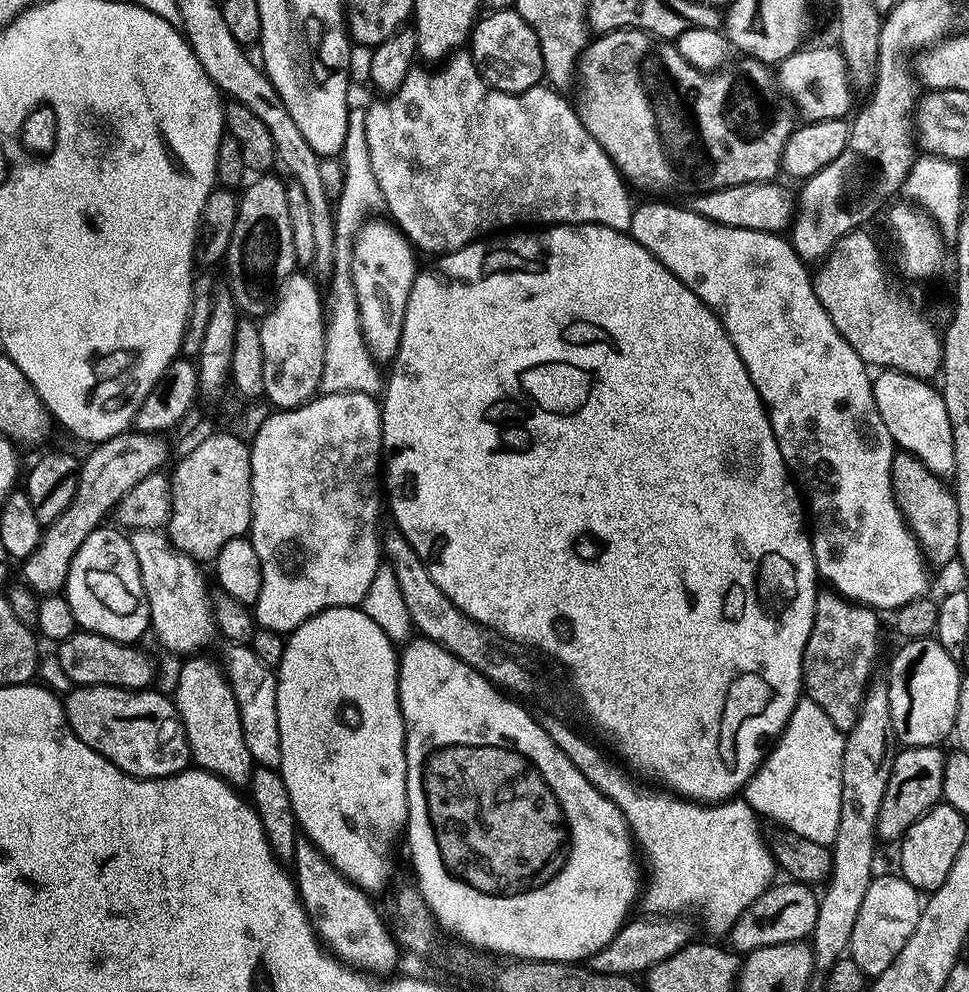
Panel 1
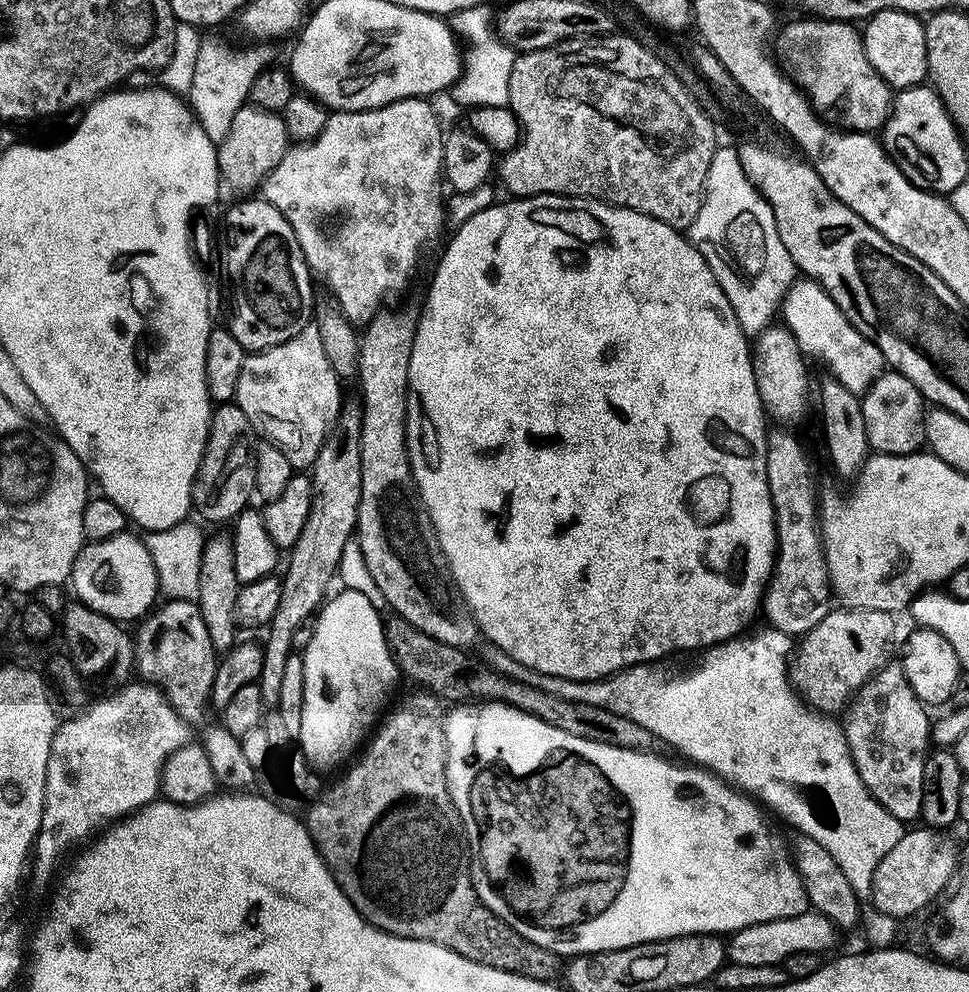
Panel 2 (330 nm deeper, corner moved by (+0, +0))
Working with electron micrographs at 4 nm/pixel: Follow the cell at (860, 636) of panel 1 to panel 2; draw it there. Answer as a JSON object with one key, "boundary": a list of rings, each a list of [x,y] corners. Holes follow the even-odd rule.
{"boundary":[[[893,662],[878,670],[856,691],[842,716],[844,737],[850,746],[850,754],[858,770],[858,778],[862,778],[868,793],[901,822],[920,820],[924,793],[924,761],[930,752],[928,712],[929,709],[918,698],[918,694],[910,690],[910,682],[906,682],[903,663]]]}

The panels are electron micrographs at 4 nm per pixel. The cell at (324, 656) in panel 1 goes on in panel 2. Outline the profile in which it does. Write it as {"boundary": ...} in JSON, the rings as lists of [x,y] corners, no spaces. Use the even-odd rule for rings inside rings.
{"boundary":[[[352,588],[334,596],[319,609],[311,625],[312,637],[302,649],[304,701],[298,748],[313,769],[339,769],[345,762],[353,759],[354,753],[367,741],[381,719],[385,711],[384,703],[393,699],[392,691],[396,688],[396,679],[401,679],[402,676],[384,633],[384,620],[379,610],[372,605],[371,598],[364,592],[355,592]]]}

